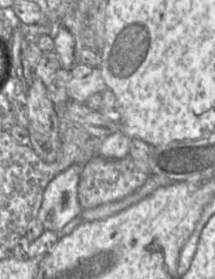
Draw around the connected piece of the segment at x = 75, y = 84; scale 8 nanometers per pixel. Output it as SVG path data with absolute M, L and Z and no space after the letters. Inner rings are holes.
M78 63L70 71L67 94L71 101L85 103L87 98L106 89L100 67L90 67Z

